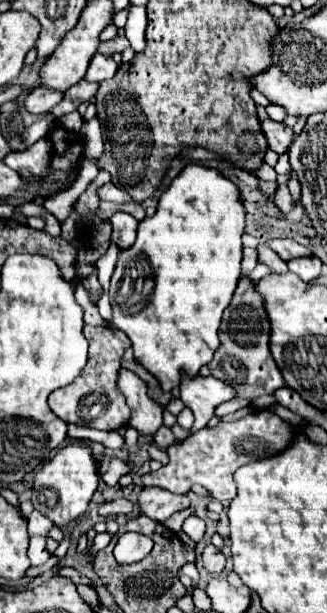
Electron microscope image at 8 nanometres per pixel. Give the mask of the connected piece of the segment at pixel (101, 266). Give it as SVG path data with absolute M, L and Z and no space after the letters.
M110 243L108 251L96 261L96 267L98 267L98 281L102 285L104 291L108 291L110 287L110 277L112 277L112 271L114 271L114 265L116 265L116 259L118 259L118 247L114 243Z

